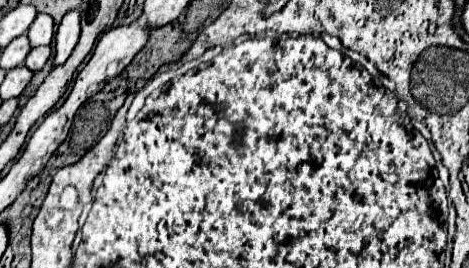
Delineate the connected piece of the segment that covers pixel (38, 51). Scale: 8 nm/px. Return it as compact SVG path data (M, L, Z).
M38 46L38 48L32 48L30 54L26 56L24 66L30 68L32 72L38 72L38 70L42 70L42 66L44 66L46 60L50 58L50 54L52 54L52 48L50 48L50 46Z

